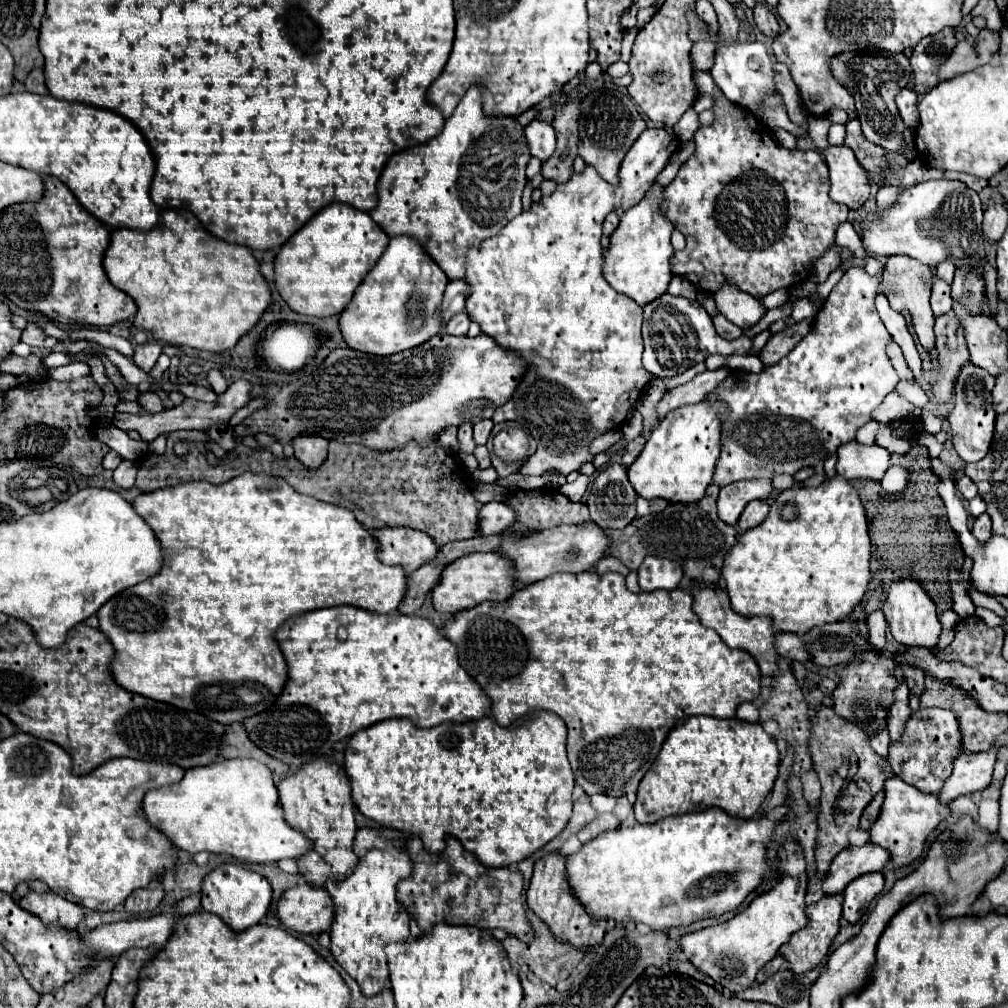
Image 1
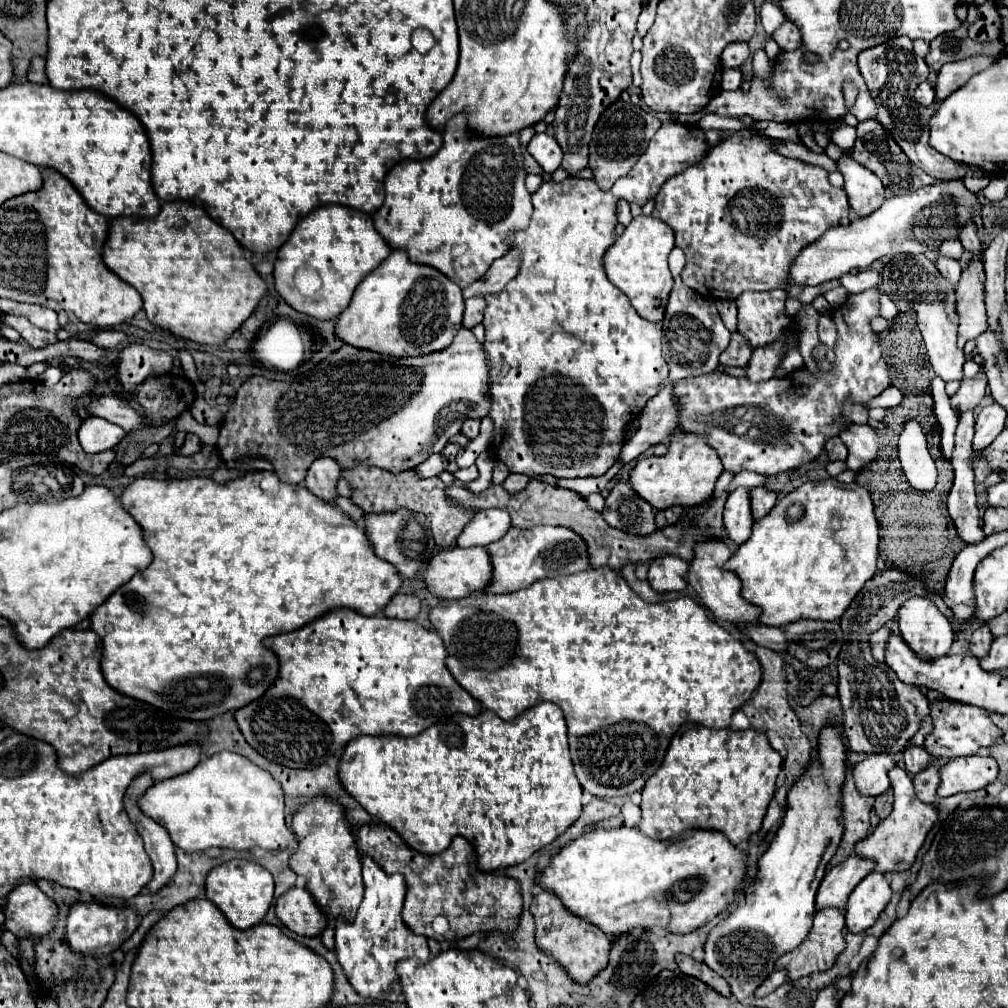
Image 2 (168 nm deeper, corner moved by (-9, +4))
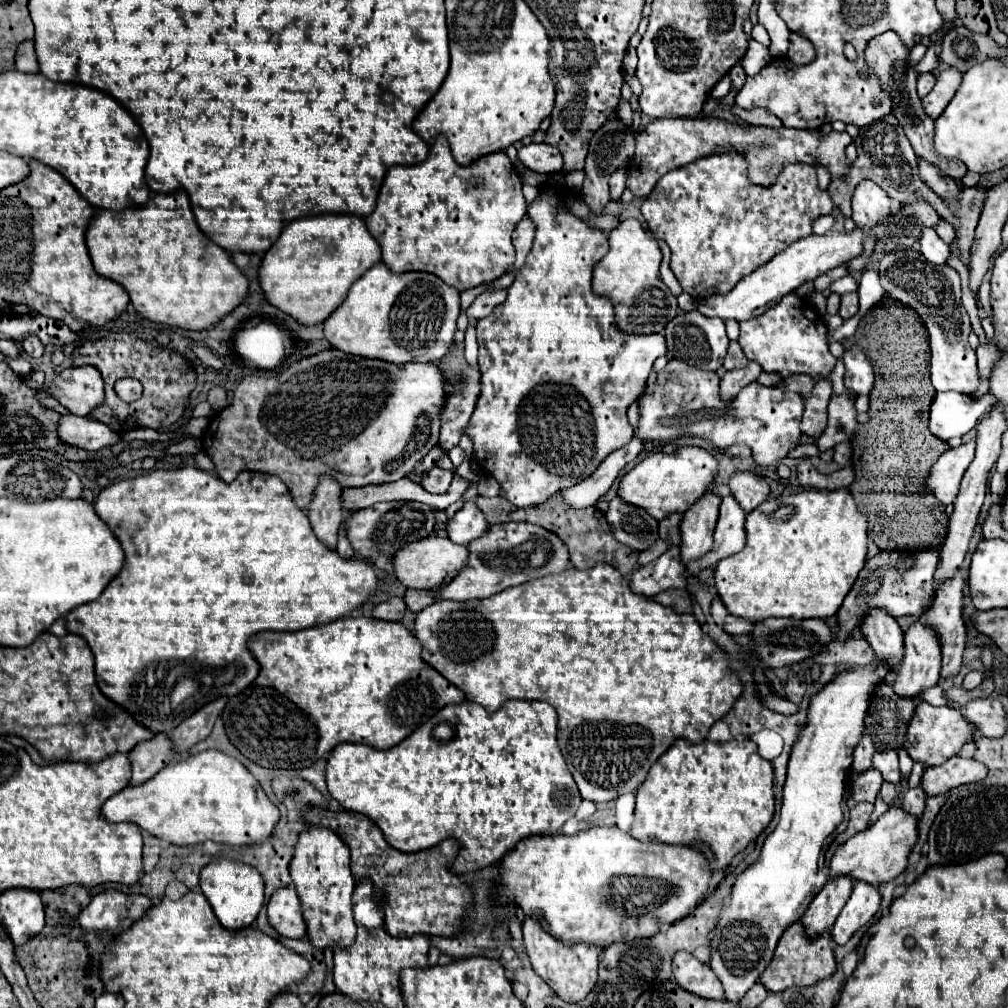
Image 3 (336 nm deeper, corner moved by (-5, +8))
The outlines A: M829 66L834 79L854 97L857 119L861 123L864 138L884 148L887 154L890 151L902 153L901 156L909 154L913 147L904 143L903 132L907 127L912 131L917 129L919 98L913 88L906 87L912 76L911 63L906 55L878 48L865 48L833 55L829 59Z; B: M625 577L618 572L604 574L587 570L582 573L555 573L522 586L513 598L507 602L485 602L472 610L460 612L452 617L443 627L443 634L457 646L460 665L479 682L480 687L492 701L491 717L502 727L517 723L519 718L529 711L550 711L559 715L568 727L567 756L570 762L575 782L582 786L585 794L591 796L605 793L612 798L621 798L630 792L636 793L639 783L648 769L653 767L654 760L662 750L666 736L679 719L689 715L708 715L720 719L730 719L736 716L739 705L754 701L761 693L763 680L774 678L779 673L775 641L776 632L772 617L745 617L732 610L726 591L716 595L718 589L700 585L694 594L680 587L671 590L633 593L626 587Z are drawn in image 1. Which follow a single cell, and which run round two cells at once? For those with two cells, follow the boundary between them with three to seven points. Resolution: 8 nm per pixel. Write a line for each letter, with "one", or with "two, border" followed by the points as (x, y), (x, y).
A: two, border (905, 87), (895, 95), (894, 101), (901, 120), (907, 126)
B: two, border (693, 594), (692, 609), (699, 620), (730, 648), (746, 650), (755, 660), (762, 680)

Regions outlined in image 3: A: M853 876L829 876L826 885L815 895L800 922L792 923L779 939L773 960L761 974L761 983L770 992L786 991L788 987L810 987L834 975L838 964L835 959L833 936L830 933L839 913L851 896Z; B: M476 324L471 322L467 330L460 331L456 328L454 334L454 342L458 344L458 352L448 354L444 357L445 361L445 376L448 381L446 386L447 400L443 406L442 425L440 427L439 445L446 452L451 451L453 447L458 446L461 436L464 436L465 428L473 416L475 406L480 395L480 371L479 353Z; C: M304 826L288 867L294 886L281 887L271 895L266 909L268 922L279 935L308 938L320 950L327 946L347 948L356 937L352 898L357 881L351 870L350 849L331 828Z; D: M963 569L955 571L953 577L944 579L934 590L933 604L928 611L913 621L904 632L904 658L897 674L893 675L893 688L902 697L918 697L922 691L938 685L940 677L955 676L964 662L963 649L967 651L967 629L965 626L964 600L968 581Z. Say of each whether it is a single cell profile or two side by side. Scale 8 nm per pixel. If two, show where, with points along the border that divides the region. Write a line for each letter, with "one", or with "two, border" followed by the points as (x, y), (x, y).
A: two, border (799, 922), (810, 936), (816, 935), (825, 928), (829, 928)
B: two, border (464, 332), (462, 340), (463, 357), (471, 367), (477, 369)
C: two, border (294, 886), (293, 888), (298, 895), (302, 908), (302, 915), (306, 925), (306, 937)
D: two, border (919, 622), (932, 627), (938, 635), (941, 650), (940, 676)

